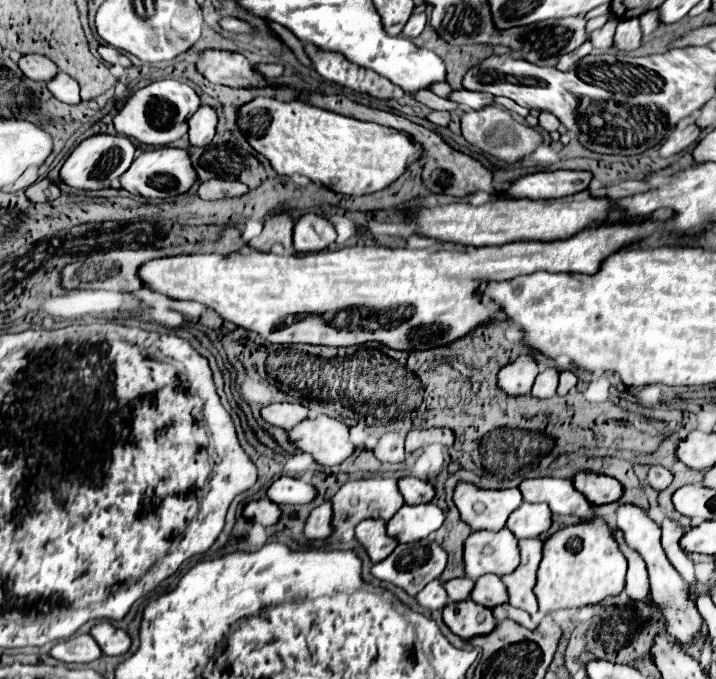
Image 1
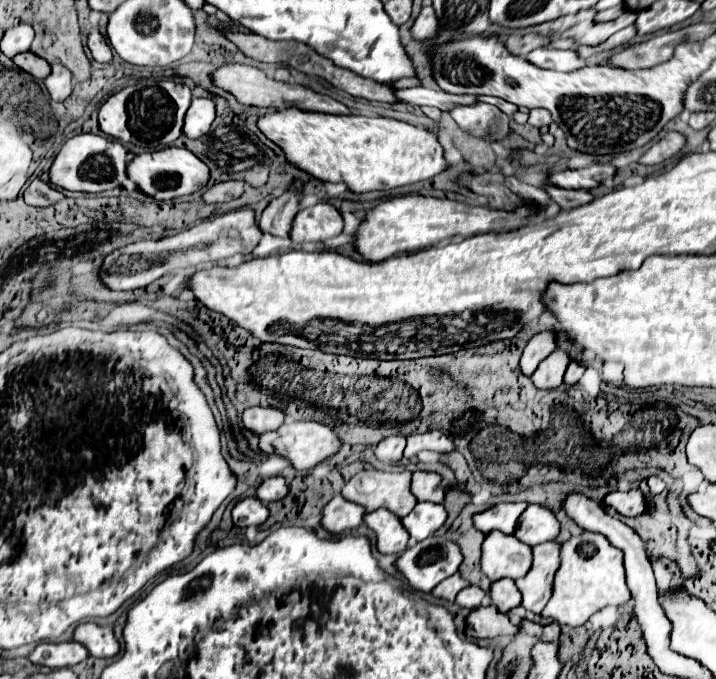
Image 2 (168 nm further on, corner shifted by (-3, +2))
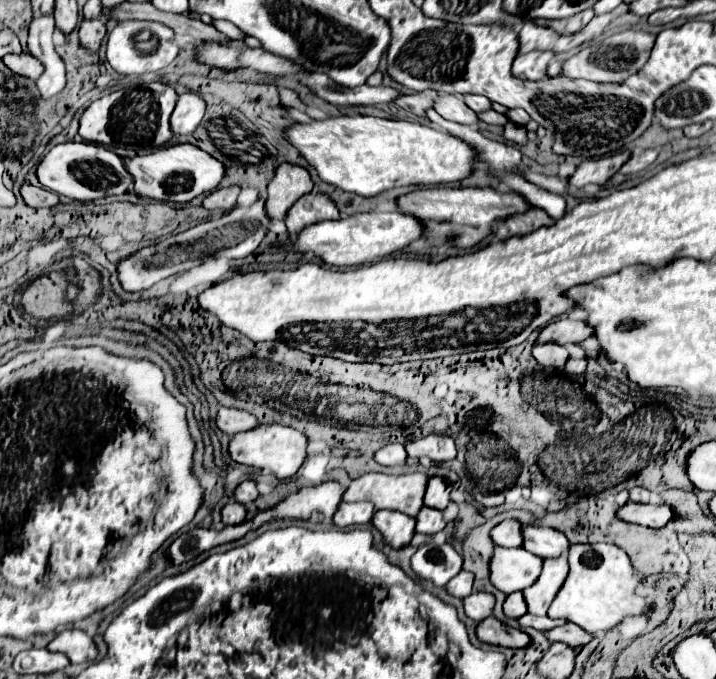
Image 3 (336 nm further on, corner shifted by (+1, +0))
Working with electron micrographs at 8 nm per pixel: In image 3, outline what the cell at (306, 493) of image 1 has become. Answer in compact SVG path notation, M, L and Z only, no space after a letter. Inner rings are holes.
M246 480L246 482L242 482L242 484L236 488L234 496L236 496L236 500L238 500L240 504L250 504L250 502L254 502L254 500L260 496L260 492L258 492L258 486L256 486L254 480Z

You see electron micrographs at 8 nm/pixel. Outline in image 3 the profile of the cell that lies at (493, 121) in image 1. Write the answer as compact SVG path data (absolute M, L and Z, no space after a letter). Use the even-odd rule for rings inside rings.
M442 94L436 102L434 102L434 110L446 118L446 120L452 120L452 122L458 122L458 124L468 124L468 126L478 126L480 118L478 114L466 106L464 98L458 96L458 94Z

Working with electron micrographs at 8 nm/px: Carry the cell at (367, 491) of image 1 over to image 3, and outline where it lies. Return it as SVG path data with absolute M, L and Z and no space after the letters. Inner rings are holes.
M368 472L358 478L354 478L346 492L342 494L344 498L362 498L366 502L372 502L376 510L388 508L388 510L398 510L408 516L416 516L416 512L424 506L422 496L426 488L428 476L422 472L414 474L382 474L382 472Z

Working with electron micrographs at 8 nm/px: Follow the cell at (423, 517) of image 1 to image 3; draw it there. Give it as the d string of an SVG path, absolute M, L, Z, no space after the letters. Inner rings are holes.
M422 508L416 516L416 534L436 534L446 526L442 512L434 510L434 508Z

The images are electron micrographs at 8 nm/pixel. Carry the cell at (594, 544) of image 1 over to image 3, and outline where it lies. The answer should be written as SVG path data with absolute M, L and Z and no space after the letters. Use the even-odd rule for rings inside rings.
M572 544L570 552L568 552L568 564L570 564L570 570L568 570L566 582L560 588L560 592L556 594L556 598L548 610L550 618L562 618L566 622L574 622L586 632L604 632L604 630L612 628L616 622L620 622L624 616L644 614L644 610L650 606L646 598L640 598L634 594L634 590L638 586L638 580L634 578L634 568L628 560L628 554L622 548L618 548L616 544L594 544L594 546Z

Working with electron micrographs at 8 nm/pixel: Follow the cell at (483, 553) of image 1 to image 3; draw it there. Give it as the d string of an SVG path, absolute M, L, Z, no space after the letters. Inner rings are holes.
M494 546L490 558L490 582L504 594L524 590L540 576L542 560L524 548Z

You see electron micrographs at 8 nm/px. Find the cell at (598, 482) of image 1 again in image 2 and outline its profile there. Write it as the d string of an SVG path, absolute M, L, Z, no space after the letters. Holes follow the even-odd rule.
M640 490L630 492L610 492L604 498L604 504L614 508L622 516L642 516L648 510L648 504Z

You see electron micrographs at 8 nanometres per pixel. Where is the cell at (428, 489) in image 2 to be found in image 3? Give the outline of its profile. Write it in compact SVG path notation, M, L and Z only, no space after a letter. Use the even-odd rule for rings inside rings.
M432 476L428 480L426 486L426 494L424 494L424 506L436 508L436 510L444 510L450 502L450 486L444 482L444 478L440 476Z

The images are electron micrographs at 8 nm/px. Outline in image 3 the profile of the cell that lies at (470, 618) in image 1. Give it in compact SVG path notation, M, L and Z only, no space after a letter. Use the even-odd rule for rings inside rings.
M494 616L484 618L484 620L476 626L476 636L480 638L480 642L494 644L494 646L518 648L518 646L526 646L526 644L528 644L528 636L526 636L522 630L510 628L510 626L502 624L500 620L496 620Z

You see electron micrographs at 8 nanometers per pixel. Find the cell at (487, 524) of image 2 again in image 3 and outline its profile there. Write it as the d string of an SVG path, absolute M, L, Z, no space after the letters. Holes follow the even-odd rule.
M506 518L490 530L490 538L498 546L518 548L518 546L522 546L522 524L514 518Z

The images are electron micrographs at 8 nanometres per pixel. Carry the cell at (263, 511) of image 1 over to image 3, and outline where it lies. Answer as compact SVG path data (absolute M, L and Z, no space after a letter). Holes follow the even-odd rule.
M232 502L232 504L226 504L226 506L222 508L222 522L224 522L224 524L236 526L236 524L242 524L244 520L246 520L246 508L244 508L242 504Z

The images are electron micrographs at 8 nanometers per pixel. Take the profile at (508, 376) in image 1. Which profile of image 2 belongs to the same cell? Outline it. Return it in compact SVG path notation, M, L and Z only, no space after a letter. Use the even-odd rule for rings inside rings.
M544 330L536 336L532 336L532 340L526 344L522 360L520 360L520 368L526 376L532 376L534 370L538 368L538 364L556 350L556 332L554 330Z

